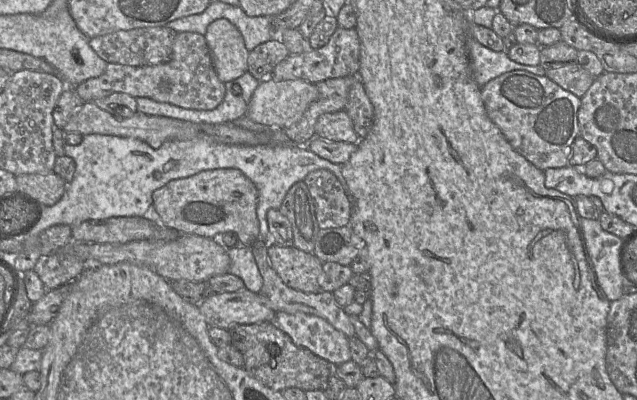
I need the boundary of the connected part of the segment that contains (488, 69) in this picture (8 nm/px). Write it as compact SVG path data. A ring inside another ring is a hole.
M474 38L469 43L469 55L474 80L481 88L492 79L513 70L525 70L538 76L546 76L546 70L540 65L514 62L506 52L493 51Z

